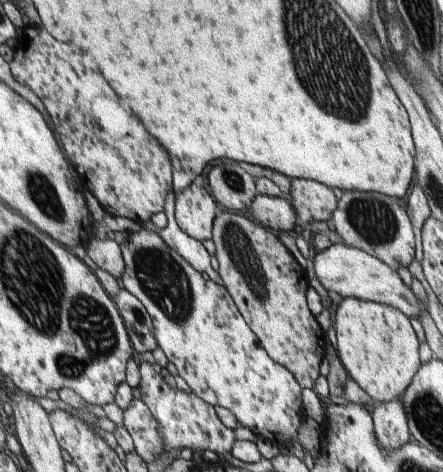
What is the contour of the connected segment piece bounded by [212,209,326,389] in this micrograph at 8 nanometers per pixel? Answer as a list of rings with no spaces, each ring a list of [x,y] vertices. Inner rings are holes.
[[[224,210],[216,216],[213,241],[219,261],[219,277],[231,293],[239,311],[255,331],[267,352],[289,369],[304,388],[314,388],[324,358],[325,332],[312,316],[306,297],[309,280],[274,231],[244,218],[243,213]]]

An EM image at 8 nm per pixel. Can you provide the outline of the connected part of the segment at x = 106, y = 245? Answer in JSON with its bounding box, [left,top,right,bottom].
[85,237,125,280]

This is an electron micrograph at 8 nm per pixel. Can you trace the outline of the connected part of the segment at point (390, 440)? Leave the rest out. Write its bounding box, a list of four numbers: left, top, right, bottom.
[372,396,412,451]

